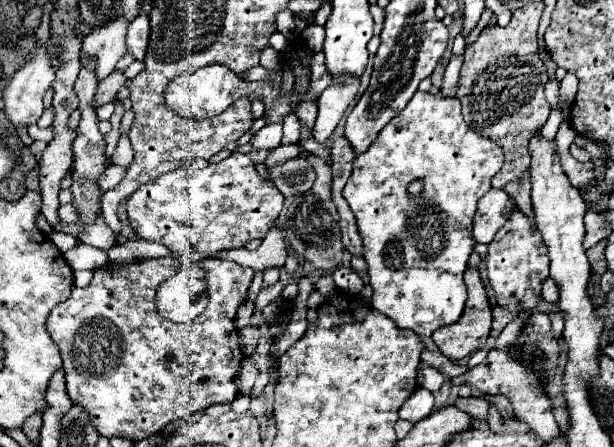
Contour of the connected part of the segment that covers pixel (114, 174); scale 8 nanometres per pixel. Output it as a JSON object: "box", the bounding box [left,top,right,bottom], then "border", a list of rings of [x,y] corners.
{"box":[96,164,126,190],"border":[[[112,164],[112,168],[106,168],[104,174],[100,174],[96,184],[98,184],[100,190],[112,190],[124,178],[124,174],[126,174],[126,168]]]}

